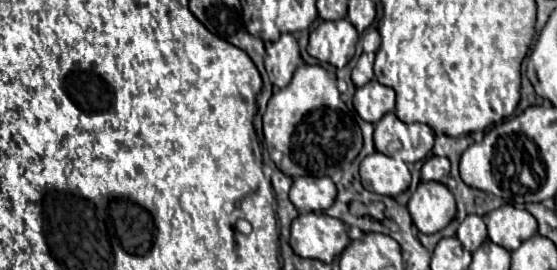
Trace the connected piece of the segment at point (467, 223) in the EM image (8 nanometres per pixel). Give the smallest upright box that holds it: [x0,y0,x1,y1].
[457,214,487,252]

